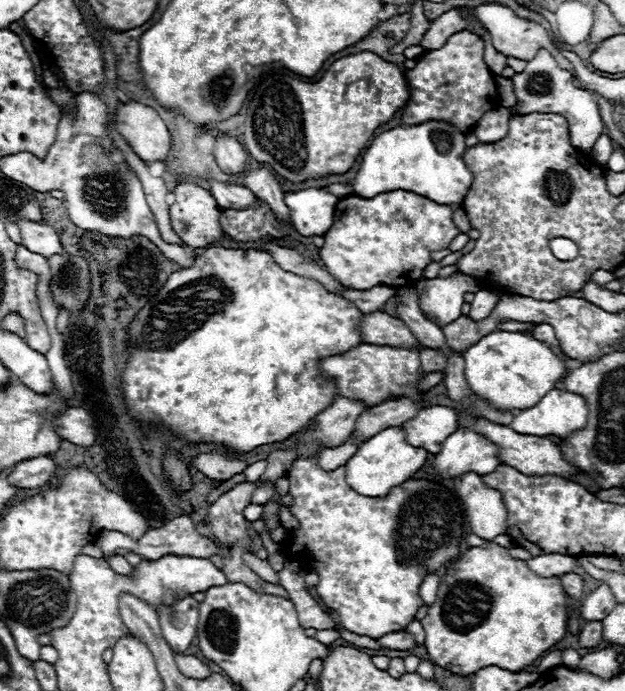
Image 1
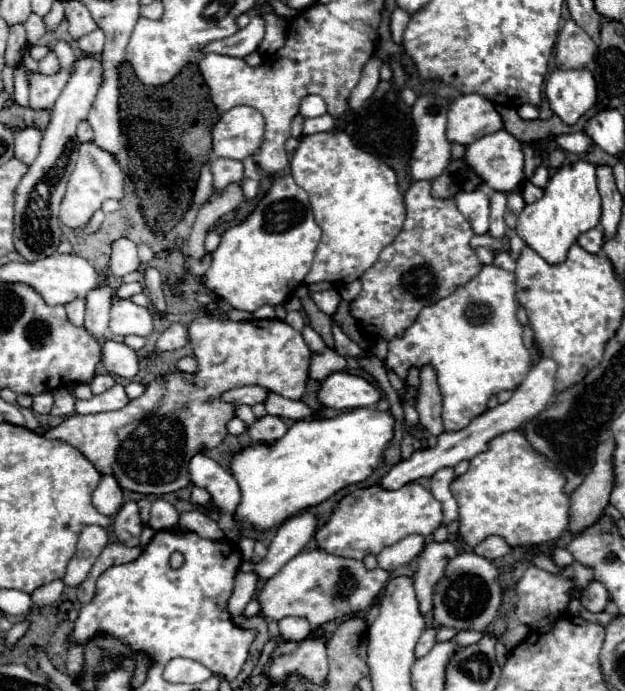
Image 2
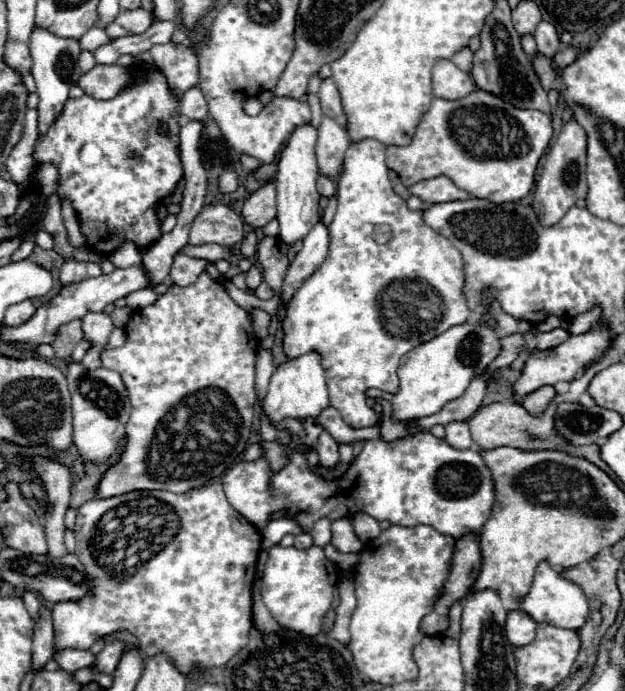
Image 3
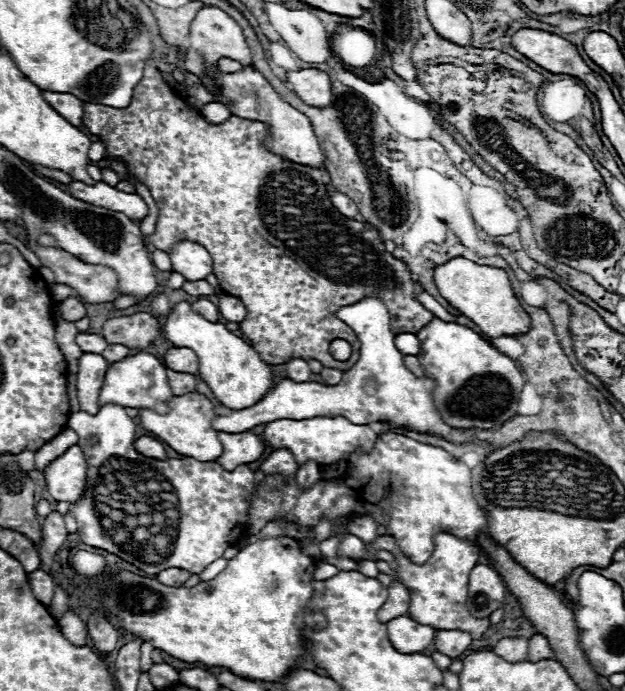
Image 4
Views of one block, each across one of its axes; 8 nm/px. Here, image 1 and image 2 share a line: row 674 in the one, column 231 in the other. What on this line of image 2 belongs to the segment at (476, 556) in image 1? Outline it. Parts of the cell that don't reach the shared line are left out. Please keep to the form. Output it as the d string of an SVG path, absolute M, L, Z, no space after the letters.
M356 408L326 420L300 420L274 446L252 444L230 462L232 474L240 484L242 500L236 520L268 530L282 524L296 512L304 512L332 498L346 486L364 482L394 438L394 416L390 410Z

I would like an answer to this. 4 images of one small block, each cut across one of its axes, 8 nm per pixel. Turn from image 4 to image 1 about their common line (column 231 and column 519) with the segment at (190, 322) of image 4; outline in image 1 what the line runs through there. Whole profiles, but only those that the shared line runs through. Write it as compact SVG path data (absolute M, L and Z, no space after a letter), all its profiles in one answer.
M494 330L462 352L462 356L466 358L464 374L470 390L502 410L524 410L524 406L534 406L566 374L564 358L558 358L546 342L540 342L524 332Z

